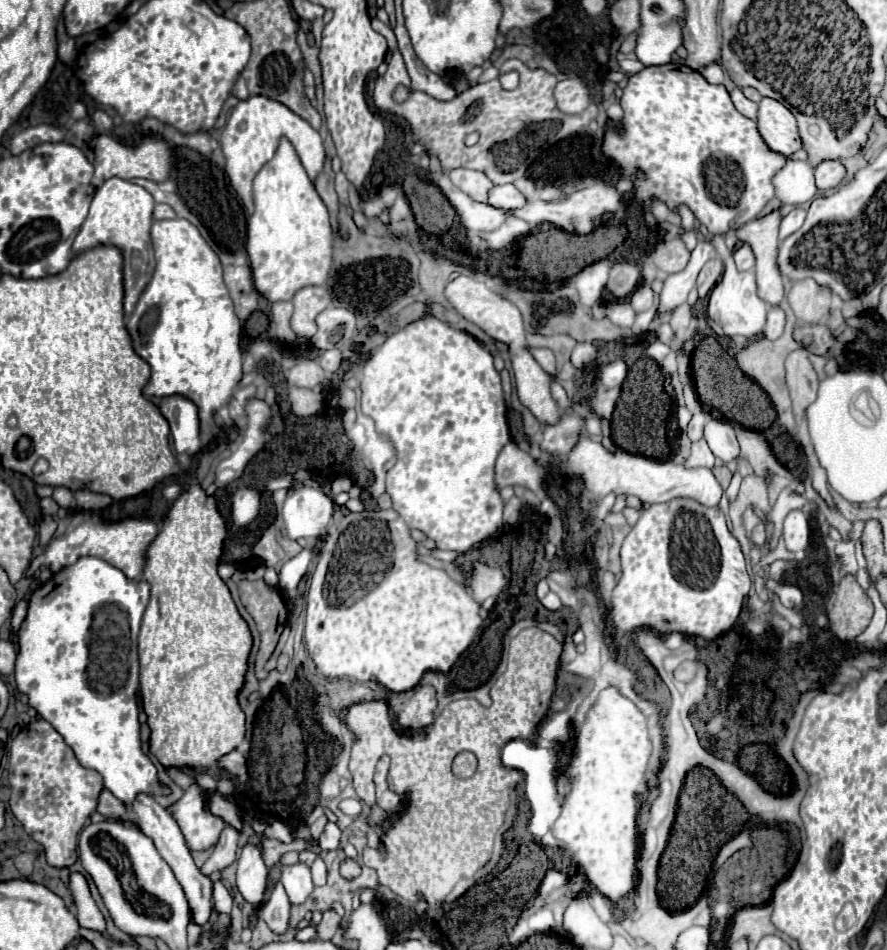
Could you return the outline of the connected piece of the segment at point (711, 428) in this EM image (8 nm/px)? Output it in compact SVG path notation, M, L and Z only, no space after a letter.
M709 420L705 424L705 440L711 452L721 462L731 462L739 456L739 444L733 432L733 426L723 420Z

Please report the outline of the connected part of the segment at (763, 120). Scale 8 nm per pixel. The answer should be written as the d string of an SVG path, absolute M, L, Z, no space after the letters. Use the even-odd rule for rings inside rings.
M763 98L759 102L759 114L757 114L757 128L769 150L777 154L785 154L789 158L795 154L803 142L797 132L797 120L791 114L789 108L785 108L781 102Z

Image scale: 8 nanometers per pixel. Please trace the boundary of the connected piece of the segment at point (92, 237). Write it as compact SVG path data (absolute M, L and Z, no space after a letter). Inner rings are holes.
M109 178L103 186L97 188L91 210L87 214L87 220L79 228L79 234L73 242L73 256L83 254L87 250L93 250L97 246L115 246L123 254L123 288L125 288L125 314L133 312L133 306L137 304L137 298L141 298L141 290L145 290L145 282L153 276L155 256L153 256L153 244L151 244L151 224L153 224L153 196L127 180L121 178Z

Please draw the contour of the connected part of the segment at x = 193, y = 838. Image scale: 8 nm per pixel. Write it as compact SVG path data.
M191 786L167 810L169 814L173 814L173 818L177 818L177 824L185 834L185 844L191 852L209 850L211 846L215 846L219 842L221 830L229 826L229 822L225 822L223 818L211 814L211 810L201 800L197 786Z

